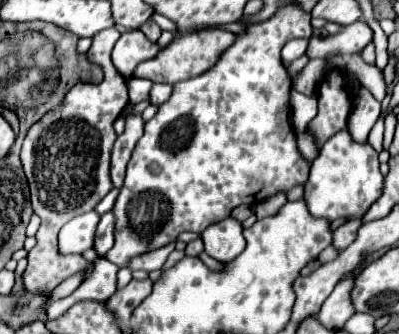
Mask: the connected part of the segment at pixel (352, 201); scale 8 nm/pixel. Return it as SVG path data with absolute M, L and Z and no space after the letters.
M347 130L331 136L313 160L309 180L305 184L303 200L307 202L309 214L325 218L329 222L337 218L357 220L363 218L369 206L383 194L383 174L379 172L377 152L369 144L359 144Z

